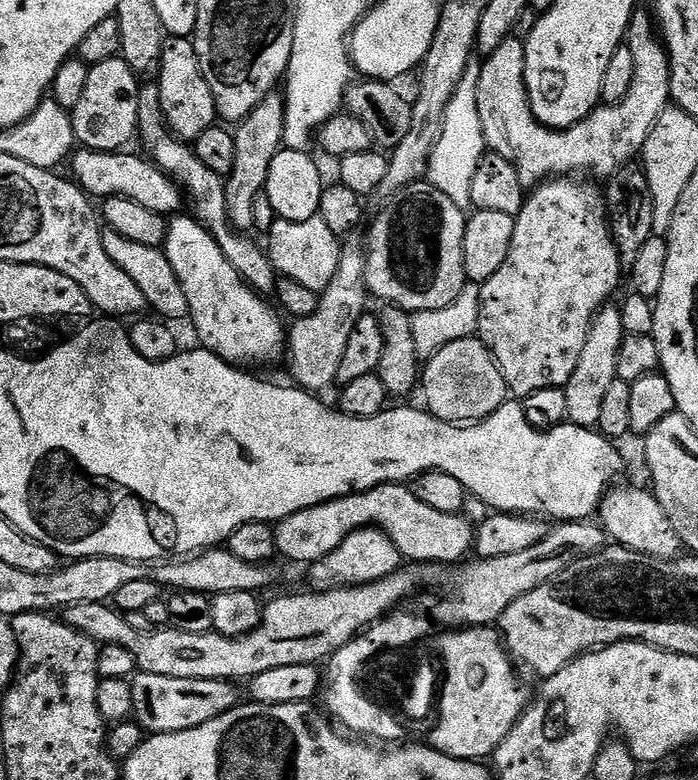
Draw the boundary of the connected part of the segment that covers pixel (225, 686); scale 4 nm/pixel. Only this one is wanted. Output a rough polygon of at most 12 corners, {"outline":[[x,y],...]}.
{"outline":[[131,677],[145,733],[194,730],[235,708],[227,680]]}

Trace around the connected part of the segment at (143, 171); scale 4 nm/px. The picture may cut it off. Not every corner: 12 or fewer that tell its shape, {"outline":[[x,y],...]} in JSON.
{"outline":[[80,150],[71,179],[165,218],[182,194],[151,159]]}

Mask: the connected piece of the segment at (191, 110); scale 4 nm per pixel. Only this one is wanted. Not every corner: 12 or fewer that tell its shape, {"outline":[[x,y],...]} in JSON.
{"outline":[[191,39],[160,51],[169,132],[194,142],[217,123]]}

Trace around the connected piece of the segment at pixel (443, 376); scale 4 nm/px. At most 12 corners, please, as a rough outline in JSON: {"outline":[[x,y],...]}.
{"outline":[[479,338],[455,340],[422,368],[427,411],[484,420],[510,396]]}

